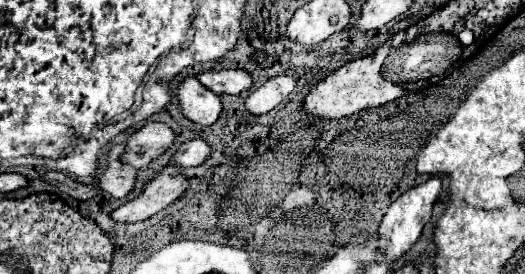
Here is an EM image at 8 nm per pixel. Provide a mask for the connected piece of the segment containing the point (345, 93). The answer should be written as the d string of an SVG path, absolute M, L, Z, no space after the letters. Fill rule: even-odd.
M398 32L384 46L380 46L374 54L364 56L360 60L354 60L354 62L342 66L340 70L336 70L334 74L330 74L326 80L322 80L318 86L314 86L310 90L310 94L304 100L304 110L310 112L310 114L316 114L316 116L322 116L322 118L342 118L342 116L350 116L350 114L360 112L360 110L366 110L366 108L382 106L386 102L398 100L400 96L408 94L412 90L410 86L392 84L392 82L384 80L382 76L378 76L378 68L382 68L382 62L388 56L388 50L392 46L400 46L404 40L406 40L406 32ZM370 70L376 76L362 76L362 74L370 74Z

